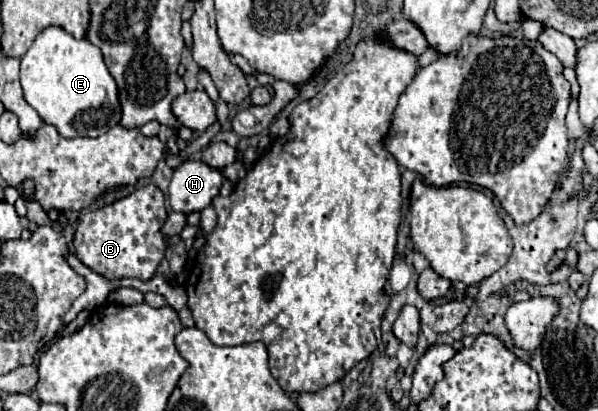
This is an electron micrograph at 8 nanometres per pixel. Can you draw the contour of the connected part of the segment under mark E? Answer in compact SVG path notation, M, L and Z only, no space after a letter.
M46 27L36 37L22 57L20 83L24 99L64 137L98 137L108 131L112 121L114 125L120 123L118 87L102 59L102 51L88 39L74 39L62 27Z

